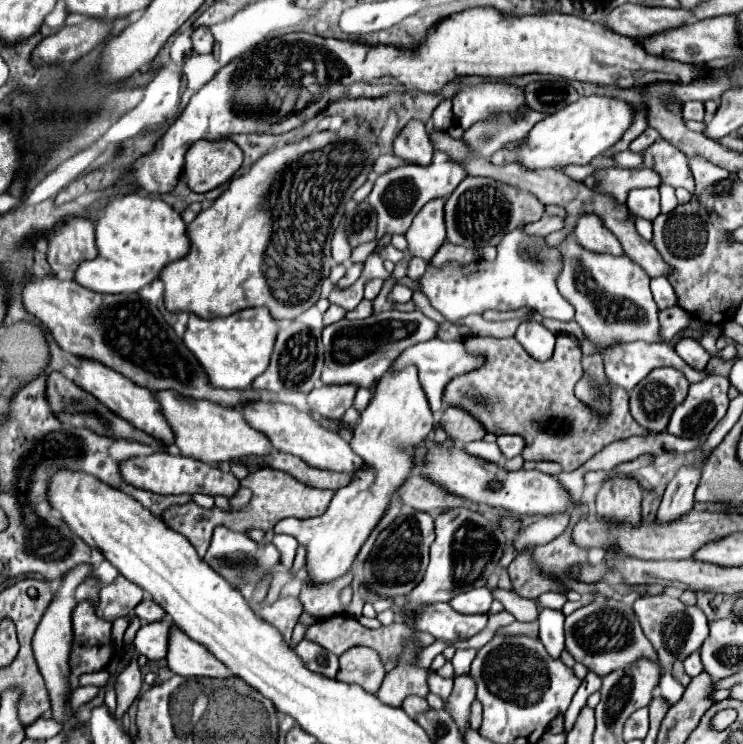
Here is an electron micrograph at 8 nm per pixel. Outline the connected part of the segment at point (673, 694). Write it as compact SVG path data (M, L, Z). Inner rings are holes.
M664 672L664 676L660 678L660 684L658 684L658 692L662 694L662 698L666 698L670 704L676 704L684 692L684 688L674 680L672 672Z

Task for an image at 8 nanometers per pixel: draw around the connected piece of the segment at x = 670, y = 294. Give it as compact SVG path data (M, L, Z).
M654 278L652 284L650 284L650 288L652 288L654 302L658 304L658 310L676 306L676 294L674 294L674 288L670 286L670 282L668 282L666 278Z

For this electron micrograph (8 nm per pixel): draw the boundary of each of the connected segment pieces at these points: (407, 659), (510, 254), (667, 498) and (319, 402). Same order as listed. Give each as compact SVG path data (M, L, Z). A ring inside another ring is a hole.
M408 648L408 652L404 652L396 662L396 668L386 674L378 690L378 698L384 704L400 708L404 698L410 694L418 694L422 698L428 696L428 670L414 666L416 654L416 648Z
M516 228L498 244L498 256L494 262L478 260L468 266L446 264L440 270L428 266L428 270L418 282L430 304L452 324L470 314L482 314L488 308L518 310L524 306L534 308L544 318L570 322L574 320L574 308L556 288L558 272L558 250L546 248L542 238L530 238L522 232L522 228Z
M680 468L664 492L664 500L658 508L656 520L666 524L670 520L688 514L694 504L694 490L698 486L698 480L700 480L698 468Z
M352 384L314 388L306 398L308 410L318 422L322 422L322 420L340 420L344 416L344 412L352 406L356 390L358 388L352 386Z

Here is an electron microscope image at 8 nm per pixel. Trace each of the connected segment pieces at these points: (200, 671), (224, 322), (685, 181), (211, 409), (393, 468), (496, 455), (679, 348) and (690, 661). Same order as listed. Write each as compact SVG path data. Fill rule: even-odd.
M172 628L168 638L168 668L180 676L208 676L224 678L230 676L228 668L212 656L200 642L190 640L180 628Z
M244 308L224 318L204 320L196 314L190 314L184 344L200 360L202 368L208 374L208 380L214 388L240 390L248 388L256 376L260 376L268 364L276 338L276 324L268 308Z
M660 138L656 140L656 144L652 144L652 148L648 148L648 152L644 154L644 166L652 168L662 178L660 184L694 192L695 183L688 168L688 158L680 148L668 144L668 140Z
M172 390L154 392L154 396L168 420L168 426L172 428L174 444L184 456L192 456L210 466L220 466L244 456L264 456L272 452L268 438L250 428L238 408L224 408L220 404L212 404L210 400L188 400L188 396L180 396Z
M408 366L398 374L384 374L350 440L352 450L364 460L364 468L352 474L348 486L336 490L330 506L322 516L306 520L284 518L274 526L276 534L292 534L300 544L306 546L306 568L314 582L326 582L350 570L350 564L360 546L384 516L392 494L396 494L396 490L412 474L412 448L426 440L432 428L434 418L426 394L418 382L416 368Z
M470 442L468 446L468 452L472 452L472 456L480 456L482 460L492 460L494 464L502 462L502 454L498 450L496 444L488 444L488 442Z
M692 338L678 340L674 344L674 350L678 352L680 358L684 358L696 370L702 370L708 364L708 360L710 360L710 354L696 340L692 340Z
M694 652L692 656L688 656L686 660L684 660L684 670L686 670L686 674L688 676L698 676L700 672L702 672L702 662L700 662L700 656L698 656L698 652Z

